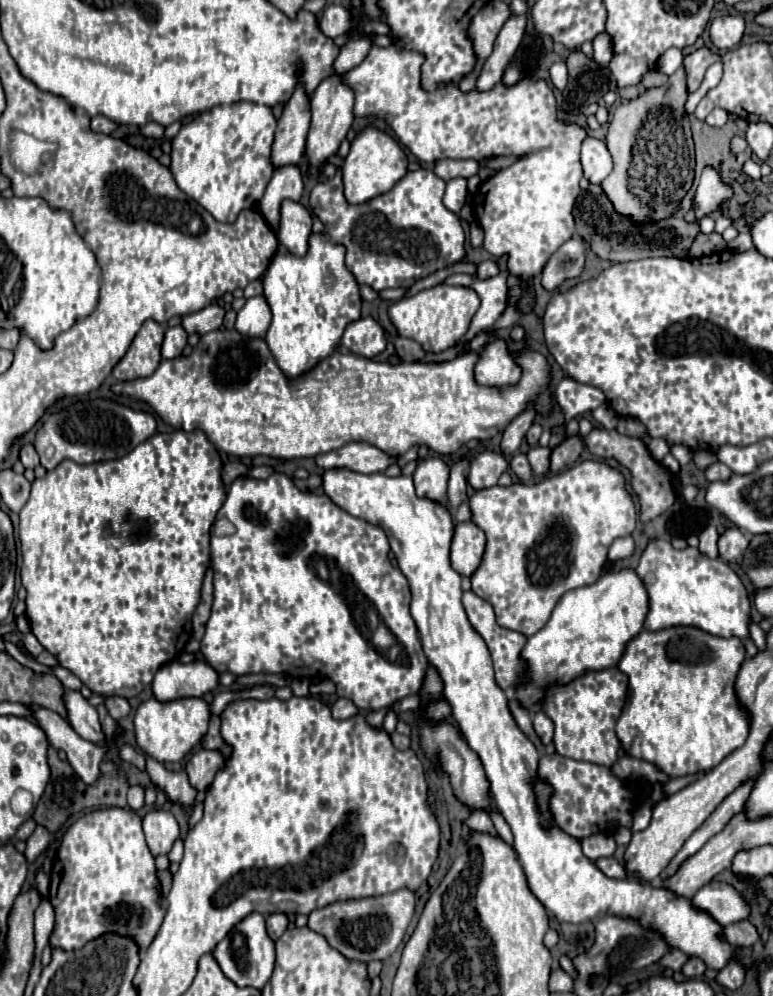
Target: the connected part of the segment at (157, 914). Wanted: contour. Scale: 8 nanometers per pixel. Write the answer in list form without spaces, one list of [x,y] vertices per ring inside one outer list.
[[[92,810],[66,828],[54,860],[50,902],[56,910],[52,948],[78,950],[102,932],[134,936],[142,952],[150,946],[164,920],[164,906],[158,900],[154,856],[146,846],[140,816],[134,810]]]

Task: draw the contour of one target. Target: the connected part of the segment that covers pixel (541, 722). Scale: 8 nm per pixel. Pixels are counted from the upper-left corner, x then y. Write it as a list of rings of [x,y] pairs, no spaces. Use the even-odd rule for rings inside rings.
[[[542,710],[534,714],[534,730],[536,730],[536,734],[544,746],[548,746],[552,742],[554,724],[550,724],[550,720],[546,720],[546,716],[542,716]]]

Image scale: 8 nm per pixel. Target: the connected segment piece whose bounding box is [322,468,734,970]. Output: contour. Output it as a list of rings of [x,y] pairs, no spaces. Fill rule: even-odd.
[[[332,468],[324,470],[322,488],[324,494],[348,514],[384,528],[398,566],[412,590],[410,610],[424,654],[442,680],[444,696],[452,704],[452,716],[466,736],[468,746],[478,754],[484,766],[490,782],[490,796],[512,828],[514,850],[534,896],[548,912],[558,916],[560,922],[580,924],[600,914],[636,918],[642,924],[656,928],[672,948],[678,948],[688,956],[702,958],[708,968],[724,968],[732,960],[734,948],[718,940],[720,924],[714,924],[714,920],[710,920],[704,912],[694,912],[694,908],[690,908],[690,900],[638,880],[614,880],[604,876],[596,864],[582,854],[576,838],[556,824],[542,826],[538,822],[540,808],[534,782],[538,776],[540,754],[516,726],[508,710],[506,692],[494,684],[490,652],[466,620],[460,602],[462,578],[450,566],[450,544],[454,536],[450,512],[428,498],[418,498],[414,494],[412,476],[388,478],[386,474],[358,474],[348,468]]]

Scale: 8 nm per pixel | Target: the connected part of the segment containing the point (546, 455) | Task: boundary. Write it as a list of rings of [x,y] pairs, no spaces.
[[[536,446],[536,448],[530,448],[528,452],[528,462],[532,466],[532,472],[534,476],[546,476],[548,470],[550,470],[550,448],[542,448],[542,446]]]

